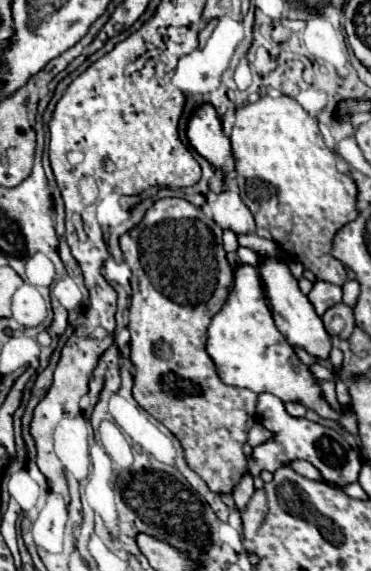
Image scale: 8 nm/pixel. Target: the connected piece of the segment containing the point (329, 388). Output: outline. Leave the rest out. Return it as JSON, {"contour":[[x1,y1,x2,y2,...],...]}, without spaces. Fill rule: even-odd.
{"contour":[[326,380,326,382,322,382,322,392,324,392,324,396,326,396,328,404,330,404,330,406,332,406,336,412,342,412,342,414,344,414,344,406,340,406,340,402,336,400,334,380]]}

